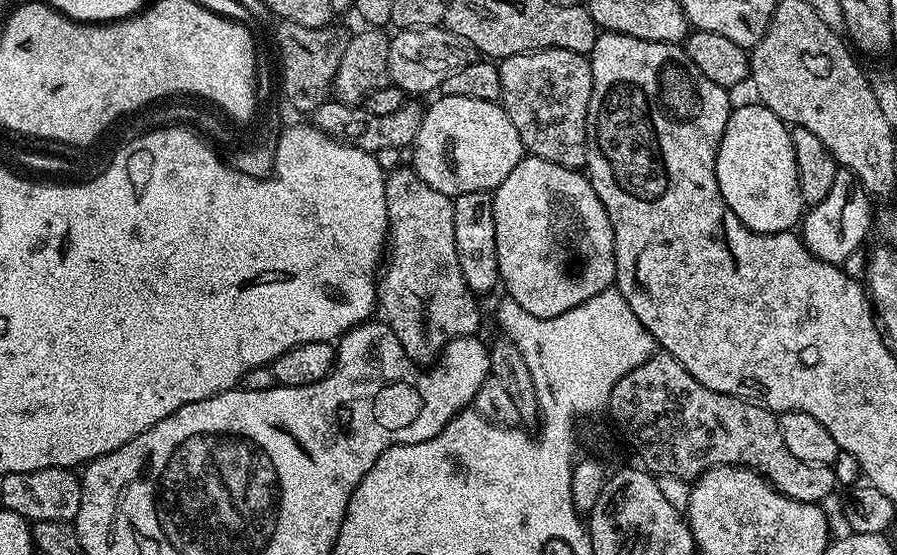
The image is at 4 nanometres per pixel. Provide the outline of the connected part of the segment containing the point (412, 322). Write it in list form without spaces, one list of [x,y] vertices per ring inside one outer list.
[[[411,166],[389,171],[384,178],[384,193],[388,238],[386,263],[376,286],[378,312],[384,315],[383,323],[394,330],[398,342],[402,342],[406,355],[415,364],[428,366],[444,347],[445,351],[463,336],[481,331],[477,297],[469,292],[466,278],[462,278],[462,266],[458,266],[453,197],[438,194],[434,186],[422,182]]]

